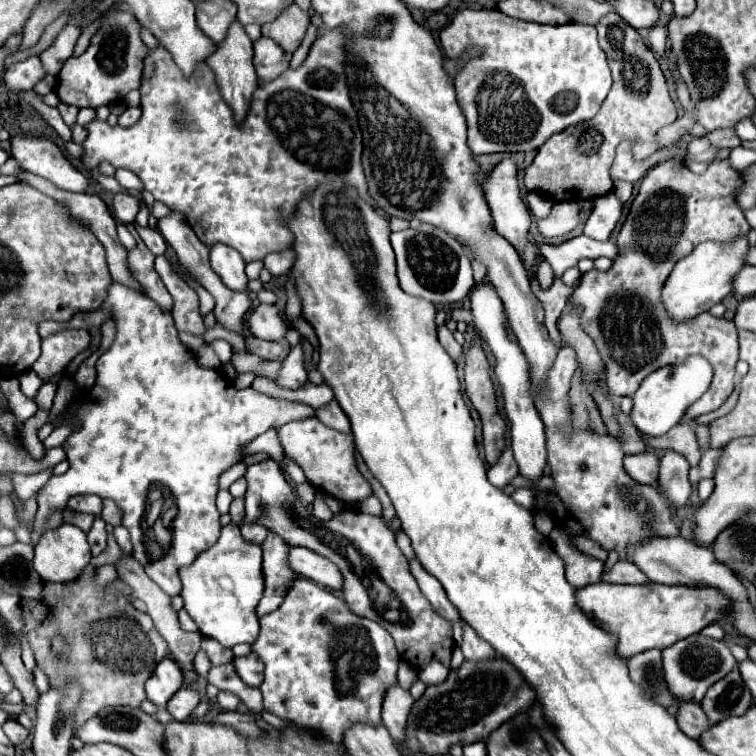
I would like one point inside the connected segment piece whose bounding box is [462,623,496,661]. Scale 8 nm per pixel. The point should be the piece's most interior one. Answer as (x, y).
(474, 649)

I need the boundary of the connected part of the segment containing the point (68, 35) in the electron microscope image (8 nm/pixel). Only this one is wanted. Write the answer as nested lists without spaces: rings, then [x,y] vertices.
[[[66,25],[58,37],[54,39],[54,43],[40,53],[40,59],[48,71],[48,75],[58,75],[58,71],[62,69],[62,63],[72,57],[72,51],[74,51],[74,45],[76,45],[76,39],[80,37],[82,29],[76,27],[76,25]]]

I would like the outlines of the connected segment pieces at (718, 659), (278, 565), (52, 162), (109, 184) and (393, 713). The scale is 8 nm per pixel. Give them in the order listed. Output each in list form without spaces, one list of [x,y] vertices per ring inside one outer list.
[[[700,633],[690,635],[686,639],[680,639],[678,643],[662,649],[662,669],[664,669],[664,681],[668,685],[668,691],[674,699],[680,701],[696,701],[702,703],[704,693],[710,685],[714,685],[718,679],[722,679],[730,669],[736,667],[736,659],[732,657],[730,649],[716,639],[704,637]]]
[[[268,533],[266,543],[262,543],[262,549],[264,549],[264,565],[262,567],[264,567],[264,577],[266,577],[266,591],[256,609],[258,617],[274,611],[282,603],[282,599],[286,595],[286,583],[290,583],[290,579],[296,577],[286,567],[288,543],[284,543],[274,533]]]
[[[16,135],[10,139],[10,143],[12,157],[24,171],[40,175],[64,191],[86,193],[90,179],[74,169],[64,157],[62,149],[58,149],[58,145],[50,139],[30,139],[26,135]]]
[[[98,171],[91,172],[92,178],[98,182],[105,190],[116,193],[125,193],[124,188],[118,183],[118,181],[113,177],[107,177],[102,175]]]
[[[400,685],[392,687],[386,693],[386,699],[382,705],[382,721],[396,743],[406,741],[406,723],[408,723],[408,715],[412,707],[414,707],[412,695],[404,691]]]

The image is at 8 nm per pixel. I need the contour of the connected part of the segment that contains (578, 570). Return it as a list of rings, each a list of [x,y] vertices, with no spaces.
[[[554,527],[550,531],[550,539],[554,543],[556,553],[566,563],[566,579],[568,579],[570,585],[574,585],[576,589],[580,589],[580,587],[586,587],[586,585],[592,585],[592,583],[600,581],[600,575],[604,571],[604,563],[598,561],[598,559],[594,559],[594,557],[588,557],[588,555],[580,553],[572,545],[574,537],[568,535],[566,529]]]

